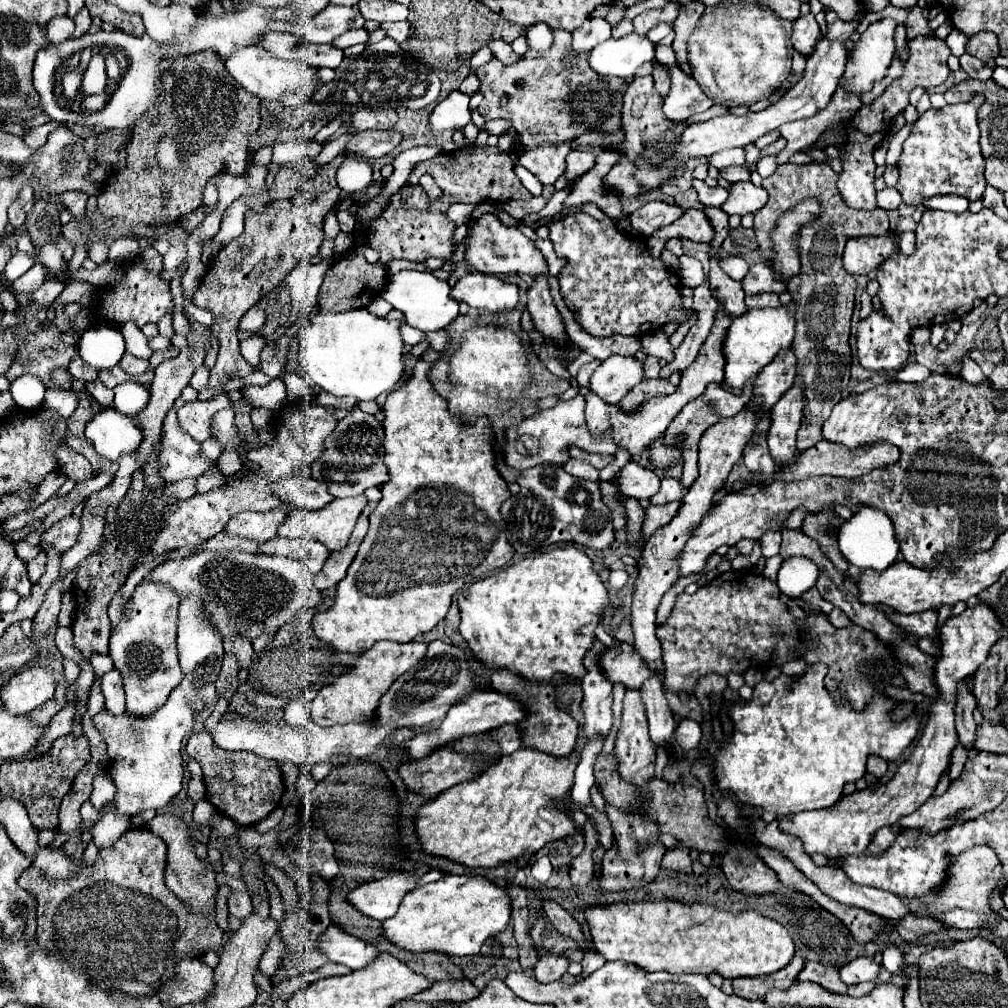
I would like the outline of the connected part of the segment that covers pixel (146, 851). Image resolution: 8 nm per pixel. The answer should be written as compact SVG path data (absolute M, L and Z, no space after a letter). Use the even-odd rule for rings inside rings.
M145 827L129 829L119 837L113 847L101 849L101 861L87 865L83 863L83 871L75 879L67 881L47 881L45 875L37 867L29 867L21 873L17 883L37 897L37 945L59 959L67 961L73 969L85 973L95 985L113 983L123 979L143 981L155 985L161 981L165 969L181 959L201 957L207 951L219 951L223 943L221 929L211 923L209 917L197 915L183 901L179 901L165 885L163 869L165 869L167 845L155 833ZM105 881L105 891L81 891L85 887L93 887L95 883Z

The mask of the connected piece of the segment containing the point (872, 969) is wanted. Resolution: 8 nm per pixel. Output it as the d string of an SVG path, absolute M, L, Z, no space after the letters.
M859 957L851 963L847 963L847 967L839 969L839 977L845 985L877 981L877 973L879 973L879 963L875 963L871 957Z

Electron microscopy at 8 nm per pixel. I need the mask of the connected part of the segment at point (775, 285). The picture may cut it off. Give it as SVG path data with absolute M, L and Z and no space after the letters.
M751 265L747 277L743 279L743 291L745 295L757 295L757 293L783 293L787 289L787 283L779 283L775 279L775 273L771 271L771 265Z

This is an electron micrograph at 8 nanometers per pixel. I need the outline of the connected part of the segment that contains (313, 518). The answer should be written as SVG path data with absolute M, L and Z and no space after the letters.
M365 495L357 497L345 497L345 499L333 499L327 507L317 511L305 511L305 509L293 509L287 513L285 521L279 525L277 535L279 537L291 537L291 539L313 539L323 543L329 551L341 551L347 545L347 539L355 527L355 521L359 519L363 507L367 505Z

